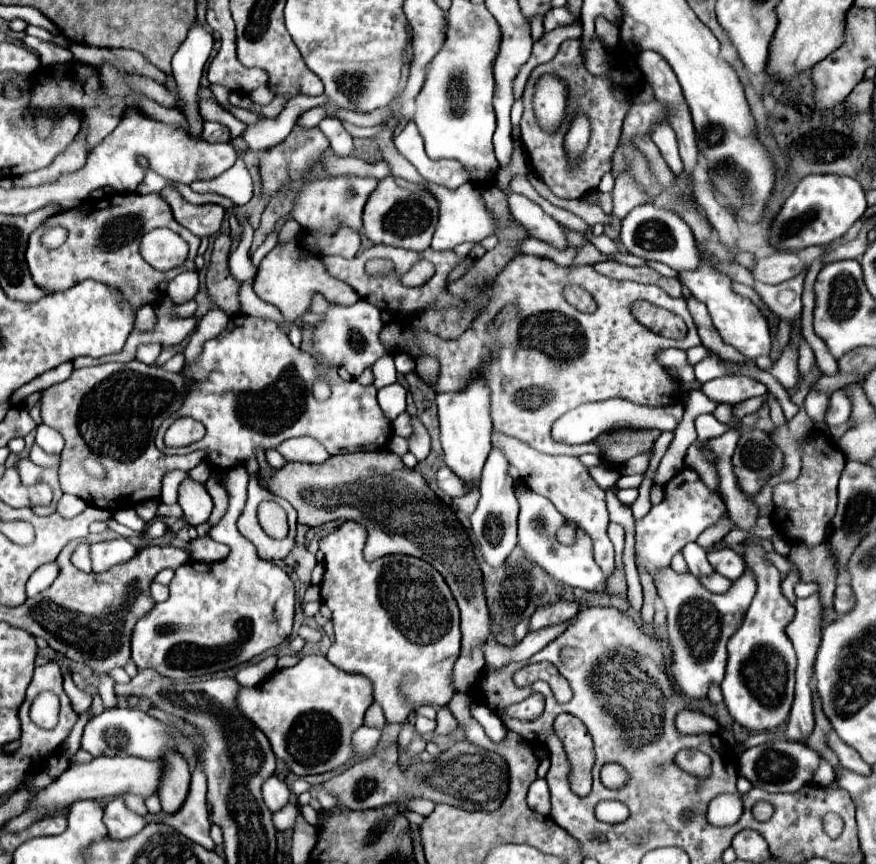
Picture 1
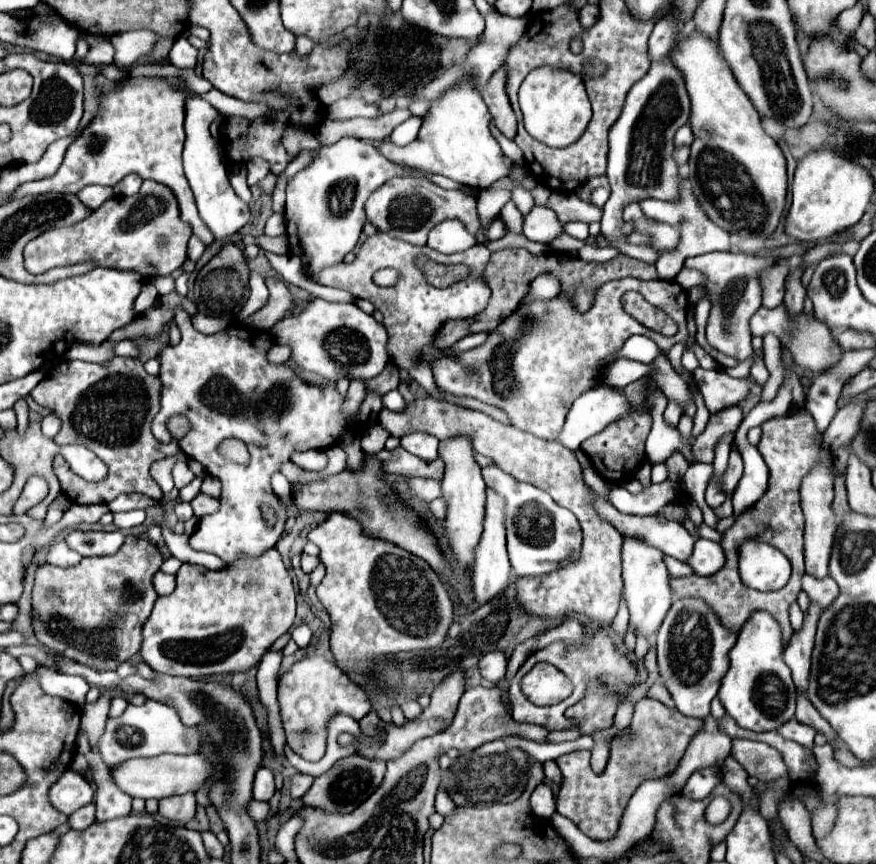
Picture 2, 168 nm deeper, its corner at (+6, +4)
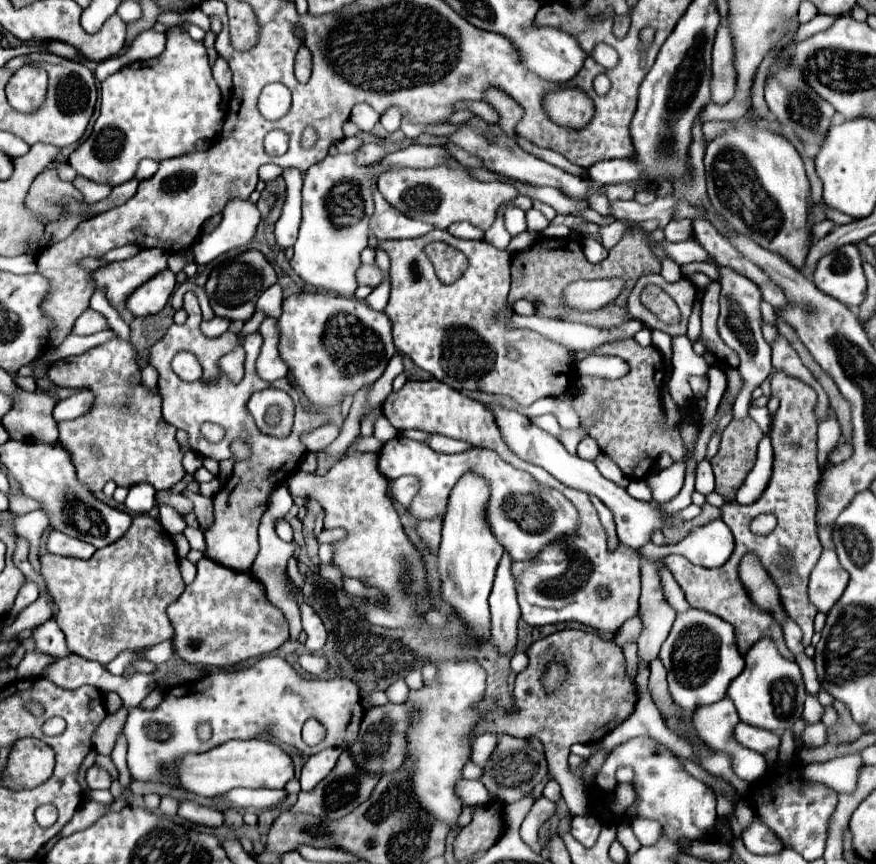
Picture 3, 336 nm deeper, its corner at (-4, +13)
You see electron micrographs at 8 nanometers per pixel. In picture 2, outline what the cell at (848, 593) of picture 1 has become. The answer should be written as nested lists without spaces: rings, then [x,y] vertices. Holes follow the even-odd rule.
[[[805,574],[803,576],[803,592],[809,596],[811,602],[815,602],[821,608],[827,608],[839,594],[837,582],[827,576],[827,578],[815,578]]]

